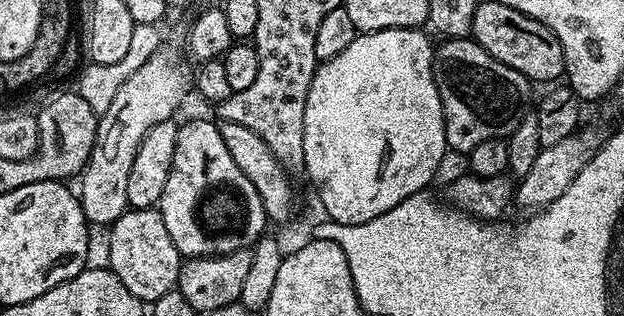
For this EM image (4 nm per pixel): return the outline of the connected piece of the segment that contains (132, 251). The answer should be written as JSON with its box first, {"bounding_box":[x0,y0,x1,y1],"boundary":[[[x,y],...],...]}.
{"bounding_box":[110,207,184,290],"boundary":[[[157,207],[130,208],[114,221],[110,232],[110,252],[139,280],[155,290],[173,289],[178,282],[178,271],[184,263],[183,257],[164,226],[164,218]]]}

